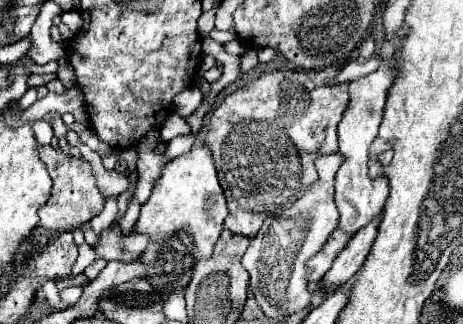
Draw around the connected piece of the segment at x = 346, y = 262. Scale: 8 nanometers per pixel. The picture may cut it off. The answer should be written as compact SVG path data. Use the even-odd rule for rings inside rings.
M380 216L376 220L372 220L370 224L366 224L362 230L358 230L358 234L352 236L352 240L344 248L344 252L334 260L332 268L322 278L322 286L326 288L326 292L332 292L334 288L342 286L360 270L360 266L364 264L374 240L376 240L378 224L380 224Z

